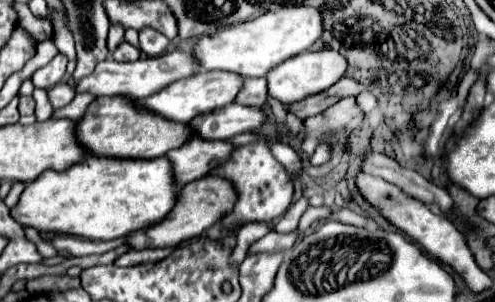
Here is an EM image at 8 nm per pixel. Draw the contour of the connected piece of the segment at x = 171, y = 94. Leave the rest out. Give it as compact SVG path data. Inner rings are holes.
M201 71L189 79L179 79L165 87L163 91L145 97L139 101L143 109L151 109L157 115L163 115L167 119L175 119L179 123L189 123L195 115L203 115L207 111L225 107L235 101L235 95L239 93L239 87L243 87L243 77L227 71Z

